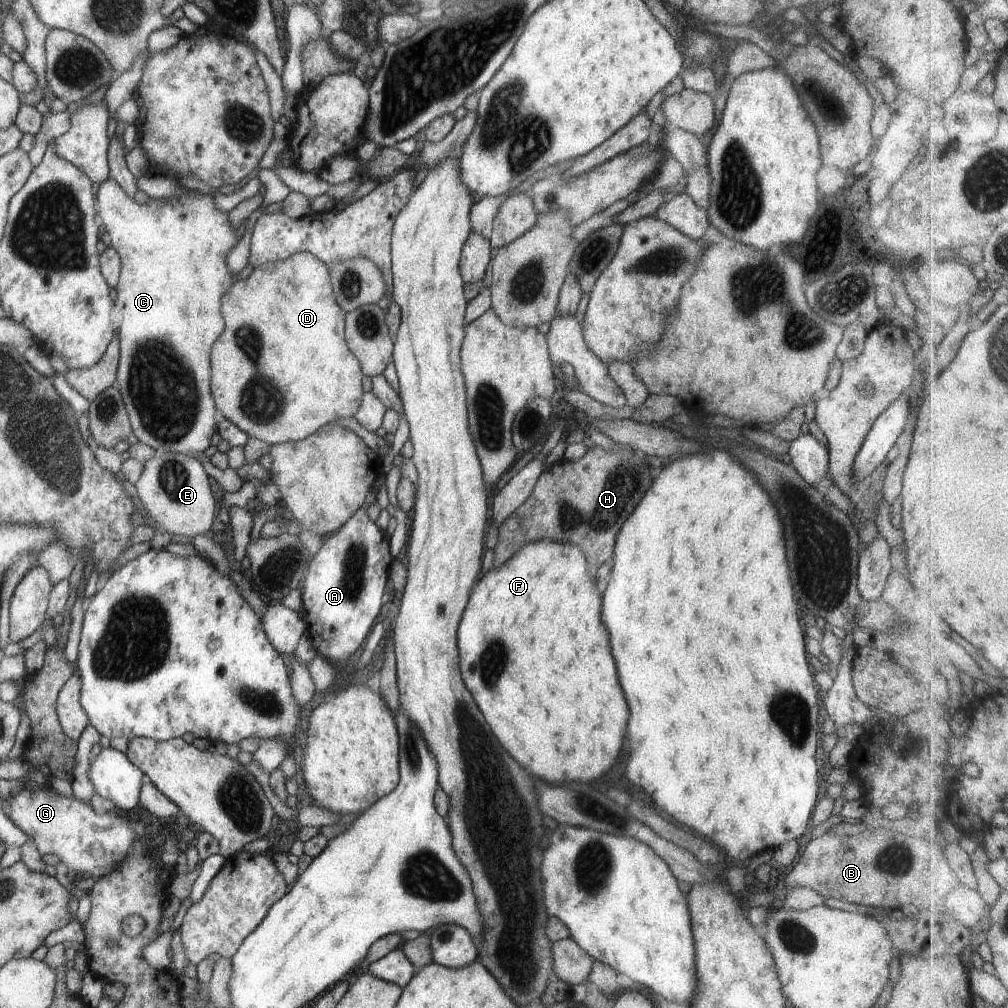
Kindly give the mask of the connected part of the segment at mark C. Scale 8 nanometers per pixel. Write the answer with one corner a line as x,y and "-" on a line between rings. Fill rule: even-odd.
106,179
95,188
97,214
99,224
106,226
106,232
110,234
112,247
120,255
121,273
118,284
114,287
118,293
116,296
116,306
122,312
122,324
120,324
119,338
119,363
117,366
117,380
126,410
129,414
132,430
138,440
150,448
158,450
164,448
173,453
192,454
204,459
204,451
212,444
212,435
216,432
219,421
219,413
215,407
215,400
210,388
210,350
212,350
216,339
224,332
225,320
221,313
221,298
228,292
234,284
234,278
227,267
227,254
238,244
236,231
238,228
232,224
228,213
219,211
215,205
214,196
203,195
196,190
182,188
182,192
172,198
157,199
149,197
148,203
140,204
134,197
128,196
124,189
114,180

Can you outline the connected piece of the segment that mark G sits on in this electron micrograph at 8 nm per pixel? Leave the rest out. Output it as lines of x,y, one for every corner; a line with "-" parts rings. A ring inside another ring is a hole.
49,785
46,786
25,786
23,790
15,798
7,798
10,801
10,820
18,825
29,838
36,841
37,849
40,854
56,854
60,858
60,863
65,863
70,870
74,870
78,877
83,875
101,879
110,871
113,871
121,862
129,855
133,844
139,839
136,832
132,830
130,824
132,822
124,821
121,817
112,813
98,814
90,804
84,803
76,799
65,798
58,795
51,789

